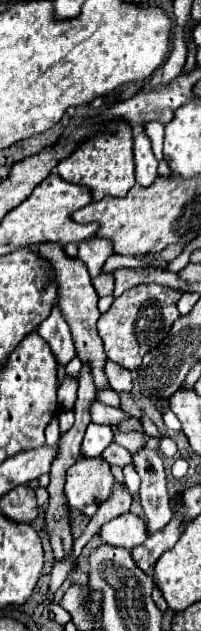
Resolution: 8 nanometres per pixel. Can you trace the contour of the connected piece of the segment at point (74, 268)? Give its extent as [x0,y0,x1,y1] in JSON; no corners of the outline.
[39,244,109,390]

